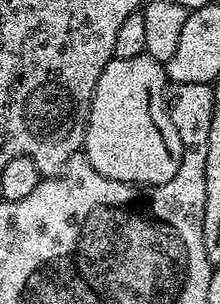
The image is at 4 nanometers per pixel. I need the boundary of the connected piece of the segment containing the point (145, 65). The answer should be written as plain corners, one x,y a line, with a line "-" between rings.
148,55
134,58
114,58
104,67
104,73
98,78
92,100
88,104
88,125
84,131
83,159
98,170
108,180
117,180
137,186
165,184
178,174
182,162
184,147
178,134
178,126
168,113
166,99
166,68

